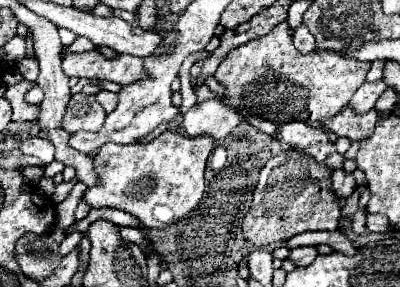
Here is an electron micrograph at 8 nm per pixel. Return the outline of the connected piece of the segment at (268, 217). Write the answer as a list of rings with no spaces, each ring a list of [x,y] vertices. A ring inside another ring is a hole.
[[[262,167],[258,175],[258,183],[254,187],[252,205],[248,215],[242,221],[244,239],[250,241],[254,247],[268,247],[272,243],[284,243],[290,237],[304,233],[304,231],[336,231],[338,217],[340,217],[340,203],[332,189],[330,169],[318,167],[318,197],[298,197],[298,191],[304,185],[288,185],[288,175],[284,175],[284,167],[276,167],[266,171]]]

